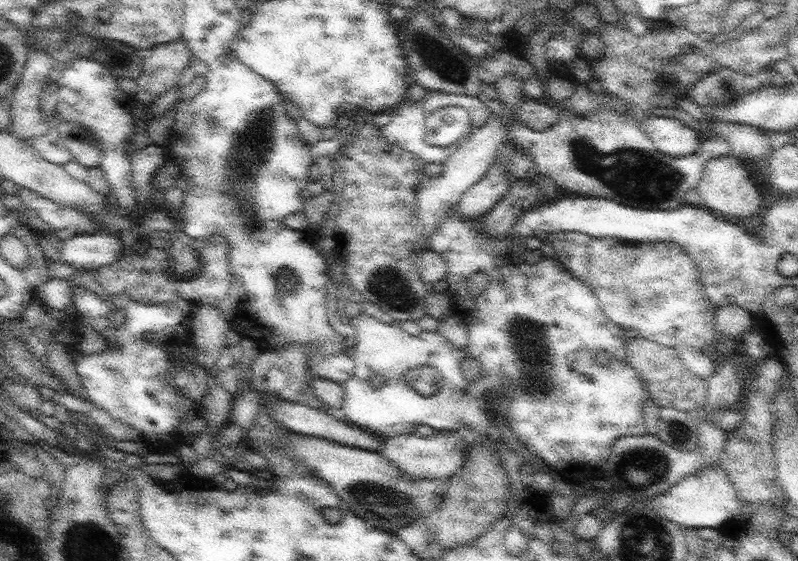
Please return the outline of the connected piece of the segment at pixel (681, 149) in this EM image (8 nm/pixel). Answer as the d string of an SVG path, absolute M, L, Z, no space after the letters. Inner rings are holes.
M653 117L642 120L642 127L652 139L654 146L671 157L685 157L694 154L700 148L705 134L686 126L676 118Z

